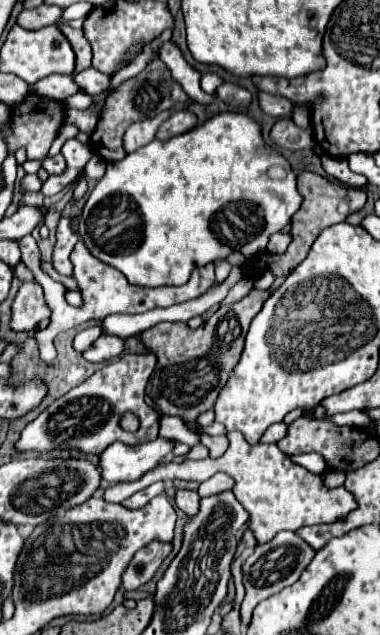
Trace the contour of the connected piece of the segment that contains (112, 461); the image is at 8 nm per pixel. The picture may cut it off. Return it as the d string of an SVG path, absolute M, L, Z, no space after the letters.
M164 437L140 445L124 445L116 441L100 455L102 479L112 483L138 481L144 473L160 467L172 449L174 441Z

